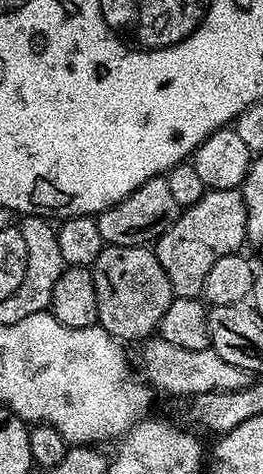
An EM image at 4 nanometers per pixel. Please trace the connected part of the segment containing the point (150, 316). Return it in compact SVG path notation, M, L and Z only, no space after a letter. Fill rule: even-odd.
M105 245L90 268L94 279L95 295L98 298L97 324L122 343L136 340L139 342L149 338L159 328L162 316L170 307L174 296L170 287L170 279L167 278L166 271L159 263L155 250L149 246L136 245L124 248L117 245Z

